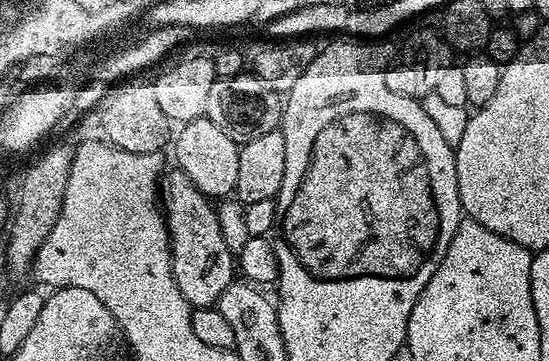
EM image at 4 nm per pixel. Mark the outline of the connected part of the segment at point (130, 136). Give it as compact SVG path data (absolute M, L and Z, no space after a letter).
M137 80L116 84L105 92L96 112L104 133L102 136L117 149L131 151L132 154L160 152L170 144L183 123L167 117L161 110L155 100L152 80L135 81Z

